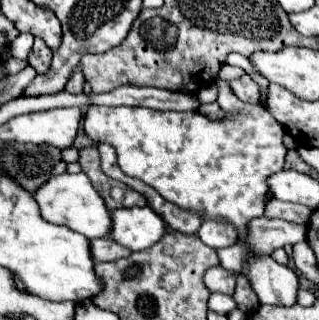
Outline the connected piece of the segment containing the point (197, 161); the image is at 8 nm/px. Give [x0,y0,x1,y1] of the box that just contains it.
[85,81,285,241]

